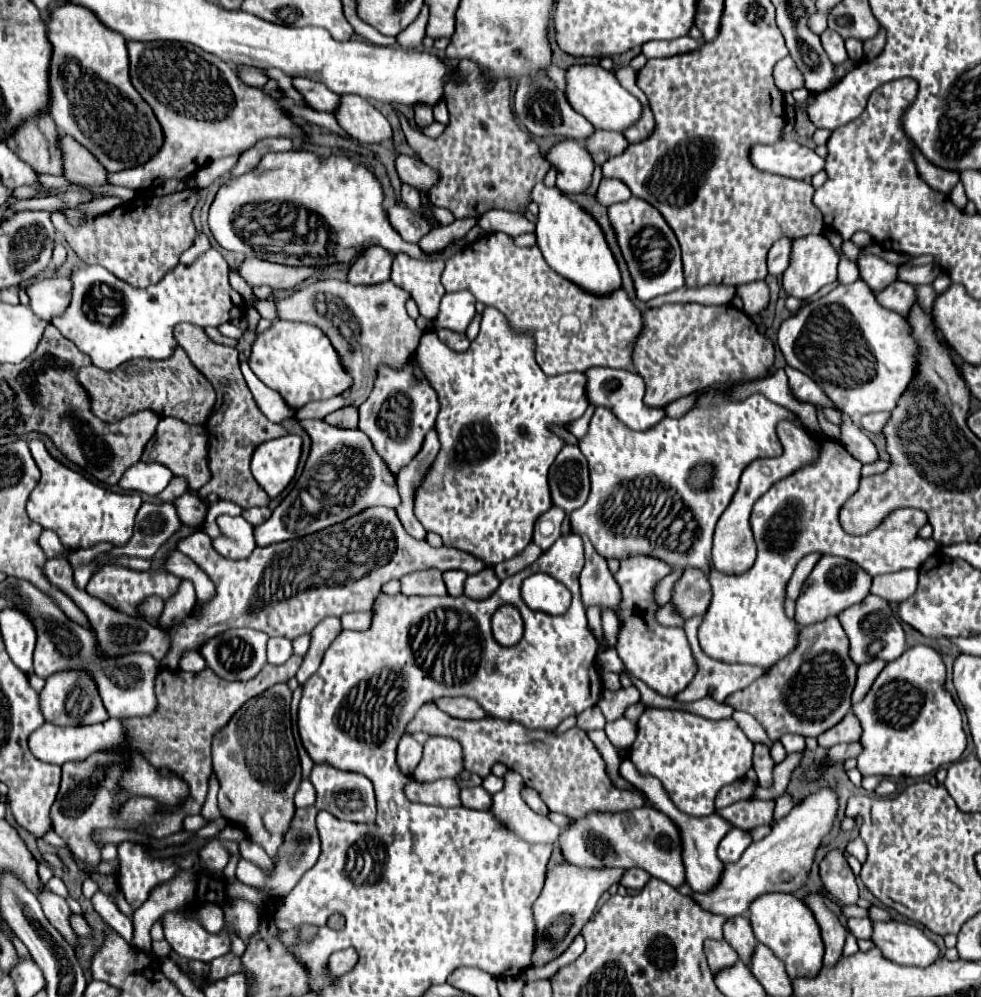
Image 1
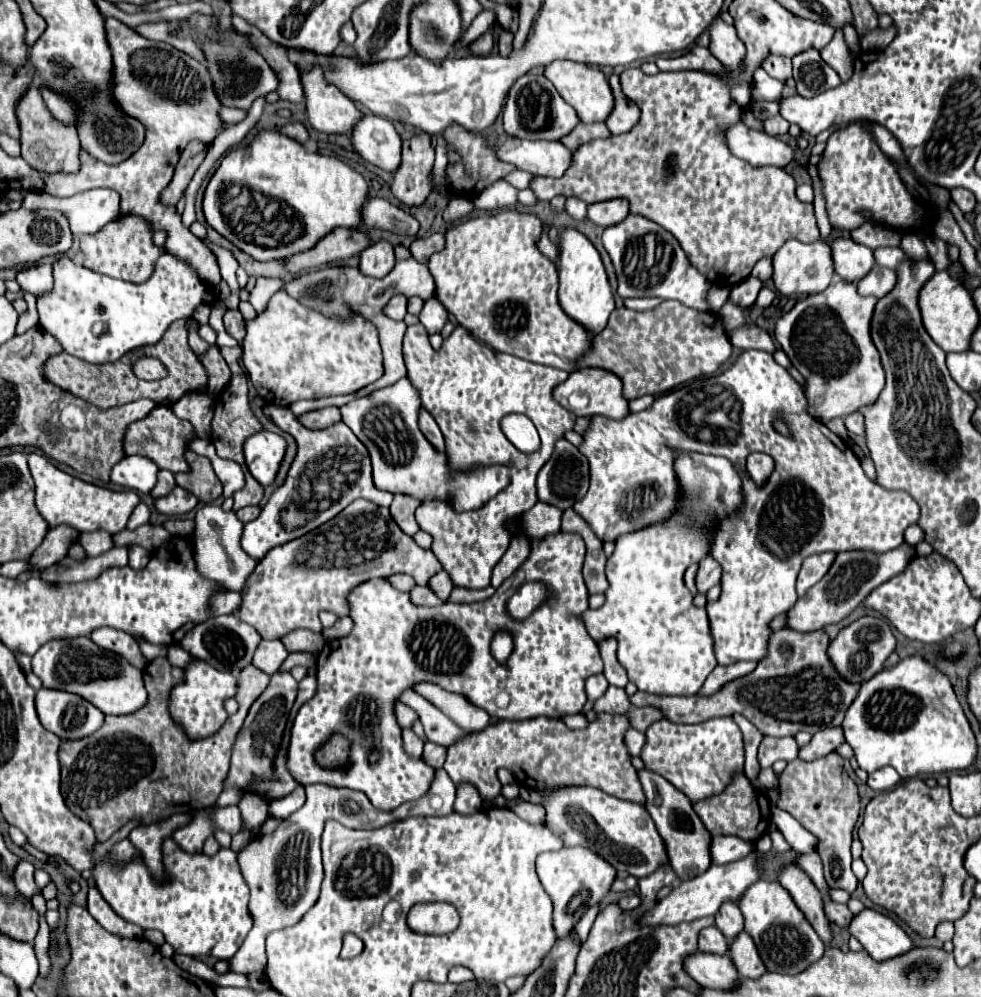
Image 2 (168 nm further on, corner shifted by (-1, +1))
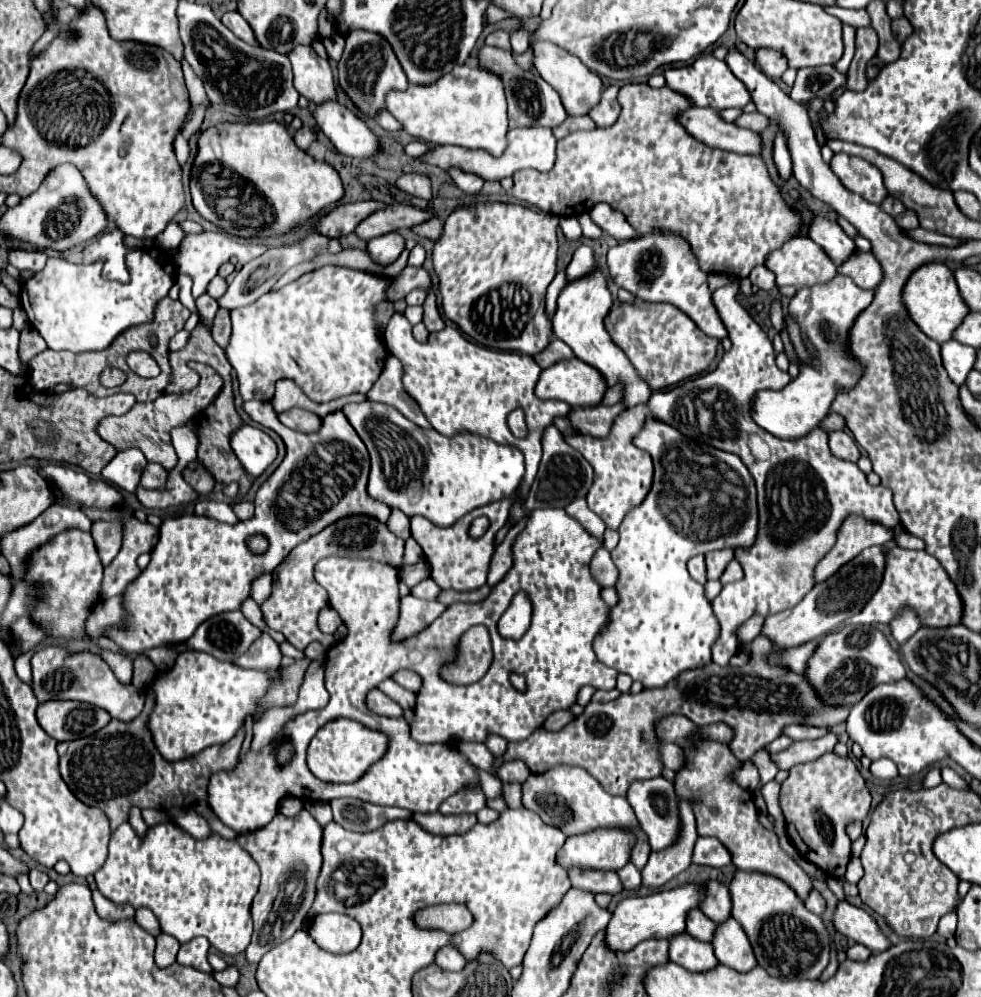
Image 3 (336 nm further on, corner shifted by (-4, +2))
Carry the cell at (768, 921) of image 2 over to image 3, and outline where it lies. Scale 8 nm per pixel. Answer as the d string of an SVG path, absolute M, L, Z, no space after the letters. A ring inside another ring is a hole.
M737 871L731 885L733 919L745 929L757 963L773 977L781 979L817 979L829 963L829 933L821 917L801 905L795 891L777 877L765 873Z

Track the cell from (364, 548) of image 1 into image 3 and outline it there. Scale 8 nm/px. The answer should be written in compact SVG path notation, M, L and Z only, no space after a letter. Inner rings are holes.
M347 515L345 519L339 519L337 523L331 523L325 527L325 531L313 535L305 543L297 545L285 561L279 565L279 575L273 577L273 591L271 595L261 603L263 621L269 629L281 631L285 639L295 645L297 649L305 649L311 641L319 641L325 649L329 649L335 643L333 635L325 635L317 625L319 611L327 605L327 591L315 581L313 571L315 563L323 557L331 557L337 553L337 557L347 559L371 559L377 563L393 565L395 569L401 569L403 565L403 553L405 553L405 541L393 535L387 527L387 523L381 523L367 515Z

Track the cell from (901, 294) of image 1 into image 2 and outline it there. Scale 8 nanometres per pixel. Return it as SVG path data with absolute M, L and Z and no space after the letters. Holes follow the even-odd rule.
M874 264L872 270L862 280L858 280L856 286L858 286L860 296L882 298L882 296L886 296L886 292L890 292L890 288L894 288L894 284L896 284L894 270Z

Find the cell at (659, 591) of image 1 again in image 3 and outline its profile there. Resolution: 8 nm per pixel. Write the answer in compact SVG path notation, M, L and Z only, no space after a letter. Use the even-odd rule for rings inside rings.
M697 555L691 558L687 563L687 568L691 577L693 577L695 581L699 583L706 583L707 572L705 557L703 555Z

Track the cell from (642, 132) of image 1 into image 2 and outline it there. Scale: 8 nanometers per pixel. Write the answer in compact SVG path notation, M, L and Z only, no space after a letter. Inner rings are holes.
M610 76L608 84L614 94L614 108L612 108L610 116L606 118L606 126L608 126L610 134L628 132L638 122L638 106L632 104L632 100L626 100L626 96L620 88L618 76Z

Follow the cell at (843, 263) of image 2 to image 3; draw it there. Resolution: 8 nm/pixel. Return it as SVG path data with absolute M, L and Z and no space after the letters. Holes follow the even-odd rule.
M817 217L809 227L807 227L807 237L811 237L829 257L831 261L839 267L839 263L845 263L853 251L857 251L855 241L839 227L839 223Z

